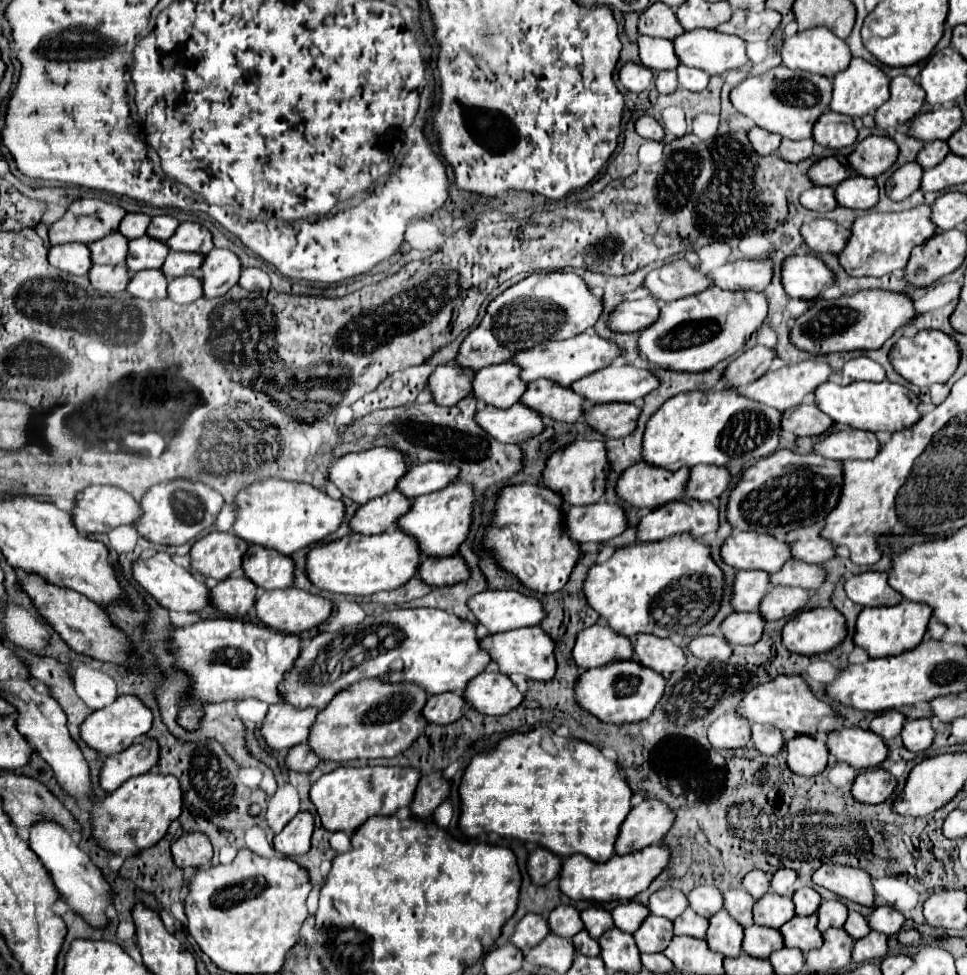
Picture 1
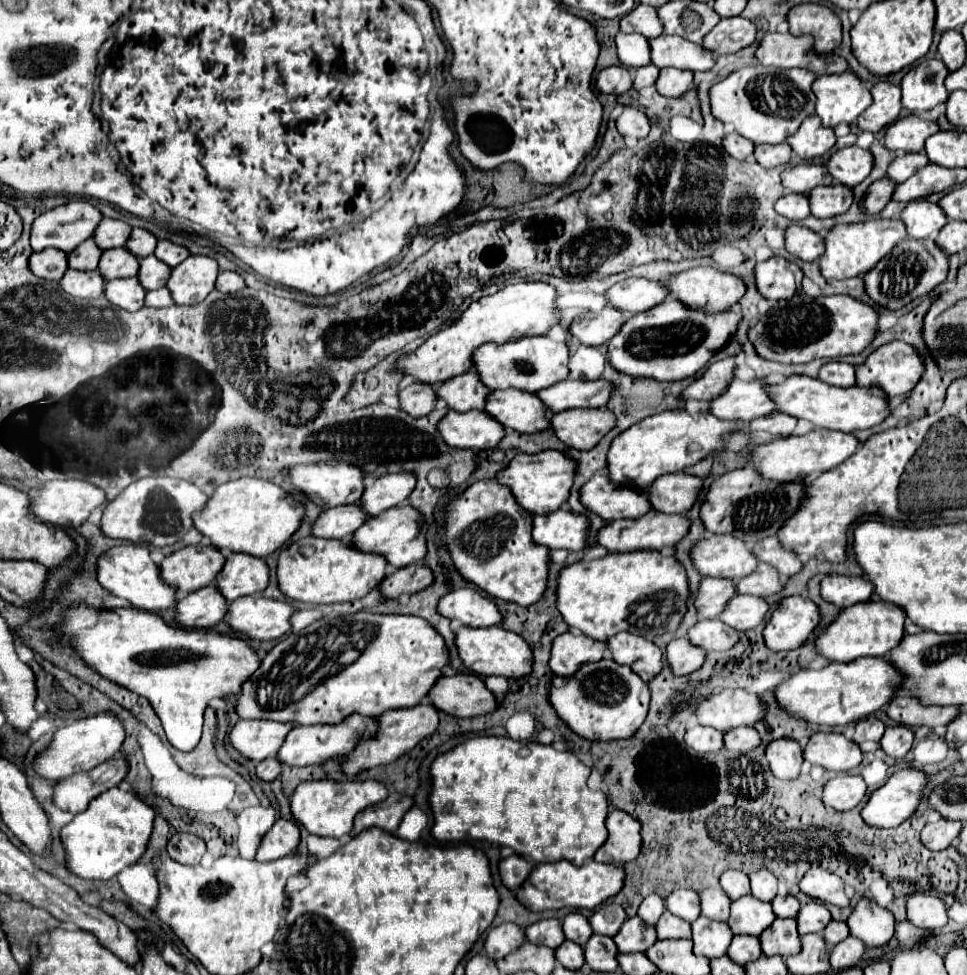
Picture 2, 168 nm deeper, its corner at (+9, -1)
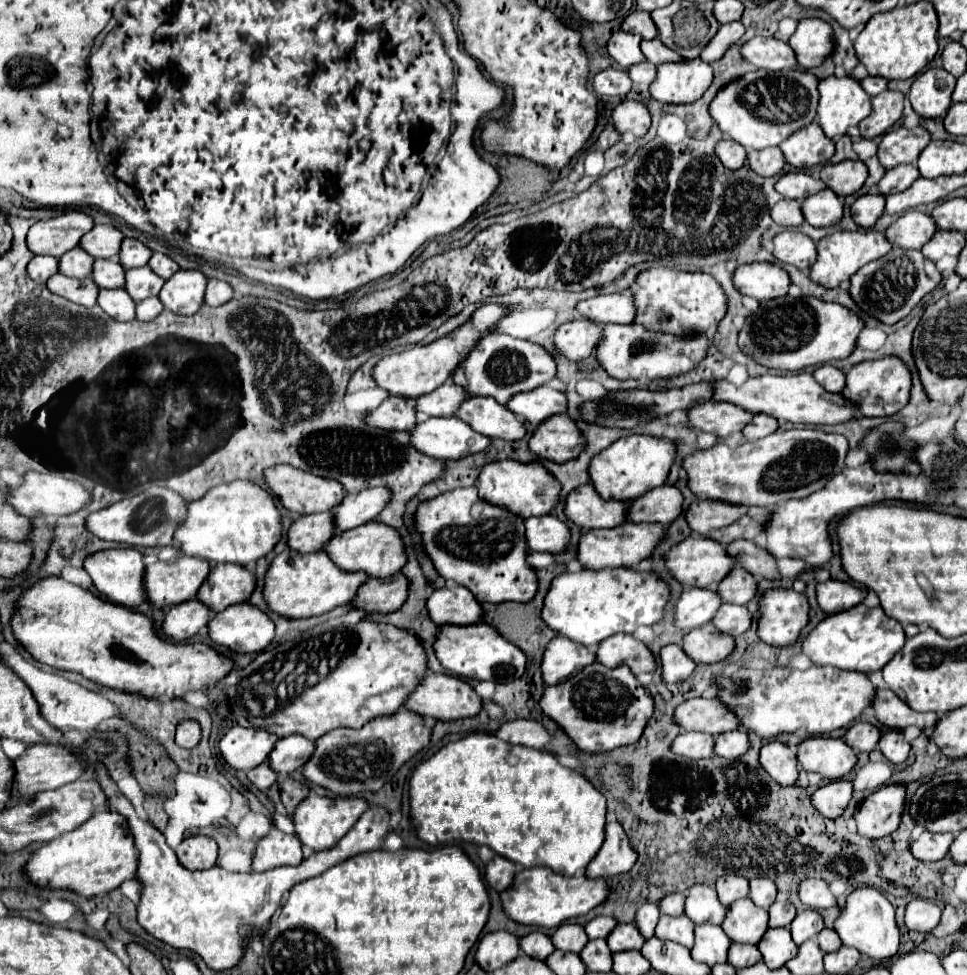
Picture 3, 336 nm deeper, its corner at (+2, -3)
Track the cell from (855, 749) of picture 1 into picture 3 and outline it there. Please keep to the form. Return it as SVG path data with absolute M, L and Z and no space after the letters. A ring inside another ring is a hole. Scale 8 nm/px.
M810 737L798 745L798 761L804 771L822 773L826 779L846 777L858 757L844 739Z

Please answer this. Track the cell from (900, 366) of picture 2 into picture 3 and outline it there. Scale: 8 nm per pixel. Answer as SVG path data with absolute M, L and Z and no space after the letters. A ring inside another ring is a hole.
M882 357L876 361L862 361L854 365L846 375L846 387L842 395L858 405L858 411L864 417L888 417L898 413L910 399L912 373L900 361L900 357Z

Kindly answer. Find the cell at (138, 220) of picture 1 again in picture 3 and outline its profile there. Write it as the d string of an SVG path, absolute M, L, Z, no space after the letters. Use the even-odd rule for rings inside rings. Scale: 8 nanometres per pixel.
M96 225L90 233L84 235L80 247L94 259L116 259L116 253L120 253L122 239L122 231L114 225Z

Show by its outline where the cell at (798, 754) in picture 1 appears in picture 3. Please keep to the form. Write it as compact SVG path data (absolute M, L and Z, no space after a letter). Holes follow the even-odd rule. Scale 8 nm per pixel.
M770 741L760 749L760 765L780 785L792 785L798 779L796 753L780 741Z

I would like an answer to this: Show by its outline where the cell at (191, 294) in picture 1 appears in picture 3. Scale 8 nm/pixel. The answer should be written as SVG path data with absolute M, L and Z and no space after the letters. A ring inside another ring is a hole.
M148 297L148 299L144 299L144 301L138 303L136 317L140 321L150 321L150 319L158 317L162 309L164 309L164 305L160 305L160 299L158 297Z

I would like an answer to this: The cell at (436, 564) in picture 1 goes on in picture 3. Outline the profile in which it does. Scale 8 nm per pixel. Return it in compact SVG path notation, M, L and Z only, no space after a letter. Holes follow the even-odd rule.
M404 573L386 577L384 581L376 581L372 577L360 587L352 603L366 613L392 613L406 603L408 589L410 579Z

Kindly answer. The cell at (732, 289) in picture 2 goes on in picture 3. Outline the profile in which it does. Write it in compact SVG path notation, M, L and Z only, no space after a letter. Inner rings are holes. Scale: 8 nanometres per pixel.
M652 267L638 275L632 295L636 301L636 323L668 333L700 333L724 319L728 297L720 283L708 273L686 273L668 267Z

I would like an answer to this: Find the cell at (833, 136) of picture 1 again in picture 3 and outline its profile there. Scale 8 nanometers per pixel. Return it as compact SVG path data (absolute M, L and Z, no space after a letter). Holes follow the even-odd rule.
M812 123L796 131L788 141L780 143L786 161L798 169L810 169L830 161L834 155L834 141L824 135L820 125Z

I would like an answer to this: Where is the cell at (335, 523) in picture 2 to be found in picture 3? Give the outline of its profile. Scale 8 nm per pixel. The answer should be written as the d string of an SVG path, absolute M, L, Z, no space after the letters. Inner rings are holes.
M332 511L302 515L298 521L292 523L288 531L288 547L296 551L318 551L326 545L336 533L336 521L332 521Z

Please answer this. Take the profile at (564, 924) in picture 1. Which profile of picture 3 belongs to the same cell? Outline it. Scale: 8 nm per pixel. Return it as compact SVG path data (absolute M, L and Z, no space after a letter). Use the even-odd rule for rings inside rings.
M534 931L520 939L520 949L534 959L546 959L556 947L552 945L552 939L548 935L544 935L542 931Z

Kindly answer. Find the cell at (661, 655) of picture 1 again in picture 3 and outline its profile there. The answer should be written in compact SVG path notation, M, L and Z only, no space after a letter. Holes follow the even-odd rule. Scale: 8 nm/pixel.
M616 633L608 639L604 639L596 651L602 665L616 667L616 665L628 665L632 673L644 673L644 671L656 671L656 659L652 651L638 639L626 633Z

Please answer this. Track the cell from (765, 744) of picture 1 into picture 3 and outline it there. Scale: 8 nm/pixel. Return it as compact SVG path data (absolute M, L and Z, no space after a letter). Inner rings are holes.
M726 731L722 735L716 737L716 753L720 757L726 757L726 759L736 759L740 755L744 755L748 751L748 745L750 745L750 737L746 731Z

